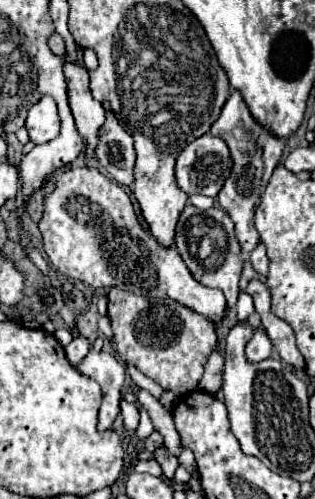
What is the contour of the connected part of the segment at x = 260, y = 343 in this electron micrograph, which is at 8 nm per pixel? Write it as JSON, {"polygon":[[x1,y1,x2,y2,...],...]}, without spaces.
{"polygon":[[259,328,253,334,251,342,247,344,245,354,247,354,247,358,251,358,251,362,261,362,263,358,269,358,271,356,271,350,273,350,273,344,271,344,267,332,263,328]]}

